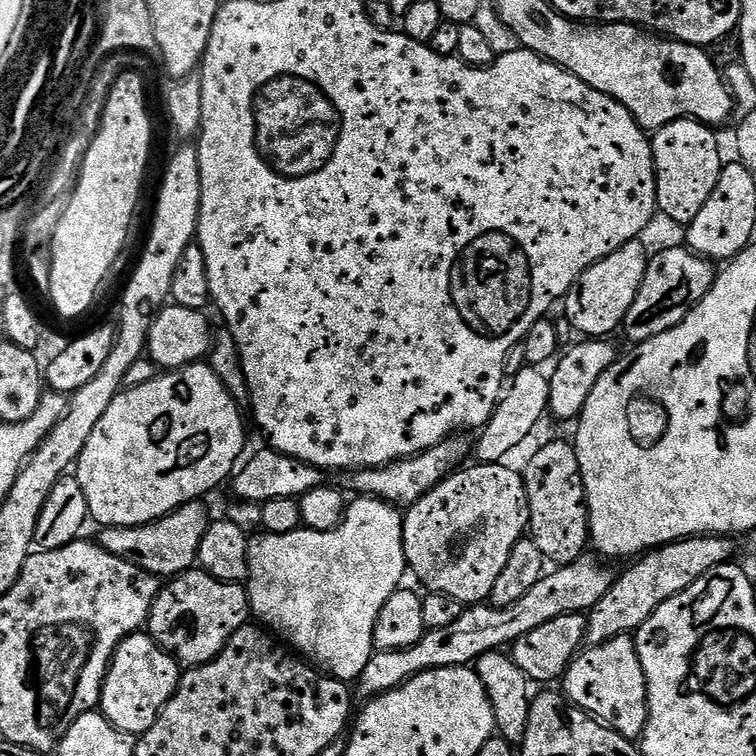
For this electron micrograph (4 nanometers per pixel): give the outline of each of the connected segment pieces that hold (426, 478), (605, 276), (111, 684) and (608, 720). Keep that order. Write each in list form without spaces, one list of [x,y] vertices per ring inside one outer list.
[[[453,434],[438,446],[419,452],[406,460],[394,460],[383,468],[362,468],[353,471],[352,488],[360,496],[375,496],[378,500],[386,500],[397,506],[417,504],[431,488],[436,488],[467,461],[464,459],[470,456],[470,444],[467,444],[464,438],[463,435]]]
[[[637,238],[626,242],[614,254],[594,262],[590,270],[586,270],[577,278],[576,285],[562,301],[563,315],[571,322],[573,329],[584,338],[608,338],[612,331],[619,329],[626,318],[626,310],[634,306],[634,298],[638,298],[638,290],[642,286],[642,278],[646,274],[646,266],[650,252],[644,249],[643,239]]]
[[[147,631],[135,632],[133,636],[128,636],[116,648],[116,653],[112,656],[112,664],[108,668],[108,673],[104,679],[104,689],[100,695],[98,705],[99,711],[118,730],[127,732],[133,738],[139,738],[160,716],[160,712],[170,702],[170,698],[175,694],[176,688],[180,685],[182,675],[181,665],[176,663],[176,659],[169,656]]]
[[[631,635],[585,647],[564,673],[563,684],[563,695],[571,703],[588,715],[595,716],[601,724],[607,724],[619,736],[633,742],[643,737],[648,721],[648,687],[636,642]]]

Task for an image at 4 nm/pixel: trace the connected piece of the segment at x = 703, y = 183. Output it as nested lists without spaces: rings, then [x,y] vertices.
[[[675,120],[665,128],[655,129],[651,137],[652,157],[656,167],[656,206],[659,215],[680,226],[694,222],[706,198],[718,182],[722,167],[720,144],[711,127],[698,120]]]

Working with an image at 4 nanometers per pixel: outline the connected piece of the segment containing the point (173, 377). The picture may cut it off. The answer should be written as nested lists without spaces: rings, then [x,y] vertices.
[[[206,362],[187,364],[185,368],[165,371],[157,375],[155,380],[146,382],[146,386],[120,391],[114,402],[110,402],[106,414],[102,414],[98,426],[94,426],[94,434],[90,434],[80,459],[74,465],[75,478],[82,486],[82,494],[86,494],[89,517],[93,521],[97,520],[104,528],[137,528],[140,524],[149,524],[162,519],[163,516],[169,516],[173,510],[188,504],[191,500],[207,497],[207,492],[214,491],[224,479],[227,481],[237,471],[245,455],[244,416],[240,413],[240,408],[241,405],[232,397],[230,390],[226,390],[222,378],[218,378],[218,374],[214,374],[214,370]]]

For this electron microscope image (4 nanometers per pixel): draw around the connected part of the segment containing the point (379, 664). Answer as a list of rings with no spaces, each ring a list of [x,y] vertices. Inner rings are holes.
[[[585,554],[574,562],[553,567],[524,597],[518,598],[518,602],[514,602],[514,606],[493,608],[487,603],[468,606],[458,618],[458,622],[453,622],[451,626],[445,628],[425,631],[422,639],[414,646],[393,652],[377,651],[370,658],[370,662],[366,662],[366,670],[362,670],[360,675],[358,687],[360,687],[361,694],[364,695],[364,698],[380,696],[383,692],[389,692],[397,688],[399,684],[404,684],[419,672],[425,672],[431,668],[458,668],[475,665],[476,659],[482,654],[507,649],[518,638],[530,634],[530,630],[538,630],[538,626],[550,622],[550,618],[562,618],[562,614],[574,614],[575,612],[581,614],[591,612],[592,607],[598,602],[602,602],[606,590],[610,590],[610,586],[616,581],[617,569],[614,570],[611,567],[615,568],[611,563],[601,559],[599,555]]]

